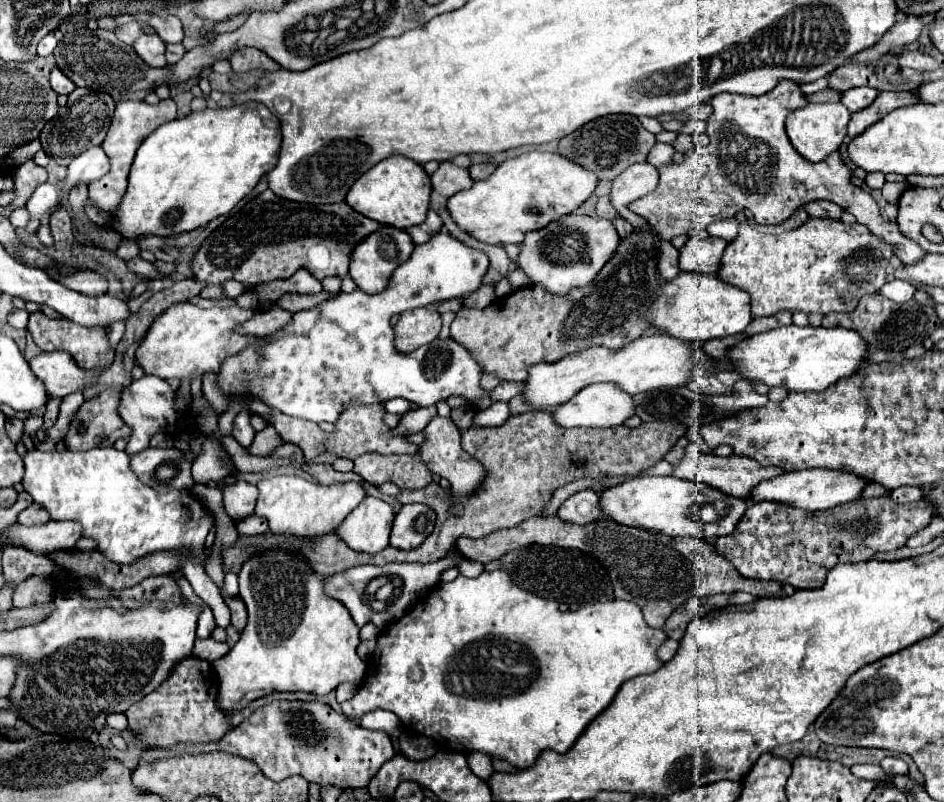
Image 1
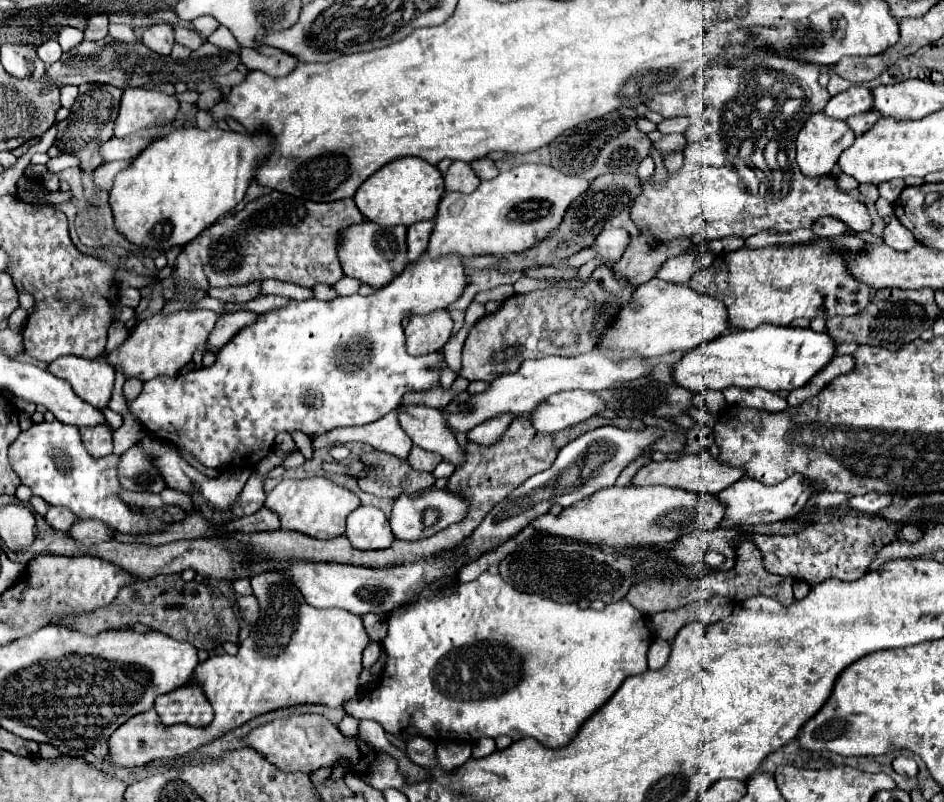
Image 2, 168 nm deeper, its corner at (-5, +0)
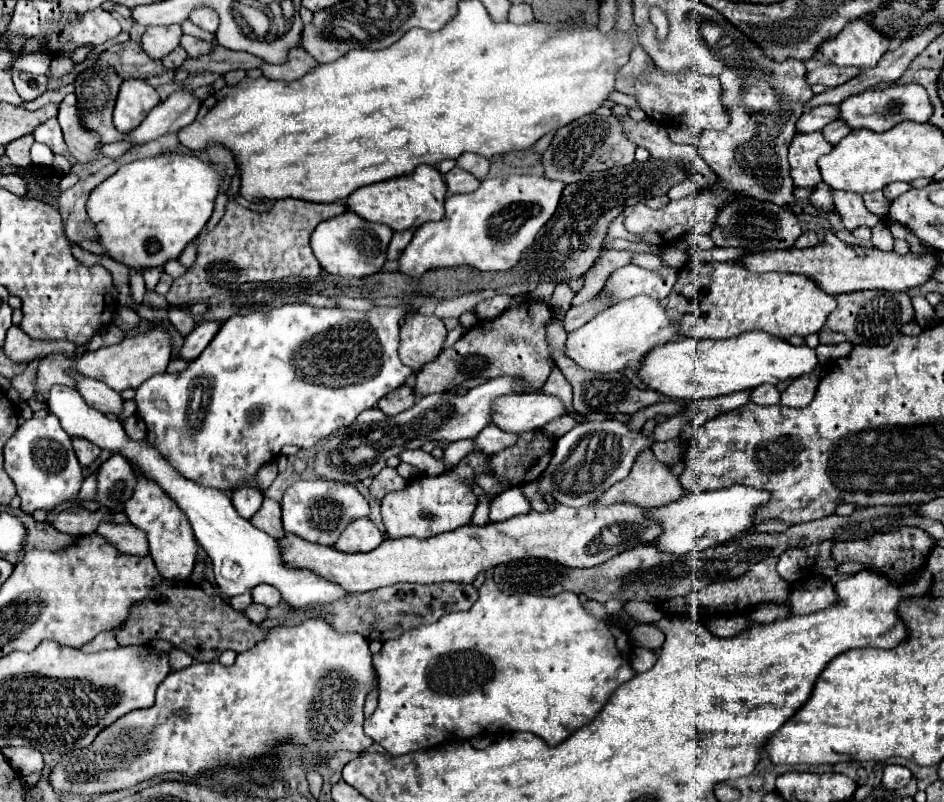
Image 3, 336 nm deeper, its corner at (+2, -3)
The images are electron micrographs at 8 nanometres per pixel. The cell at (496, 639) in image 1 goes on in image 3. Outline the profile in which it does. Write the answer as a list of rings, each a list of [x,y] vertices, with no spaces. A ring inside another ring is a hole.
[[[486,578],[484,584],[478,588],[478,600],[476,604],[472,604],[470,610],[466,612],[452,612],[442,616],[438,622],[434,624],[426,624],[426,626],[418,626],[412,628],[408,632],[402,632],[398,638],[386,640],[382,650],[378,654],[374,654],[374,668],[376,674],[380,674],[378,682],[380,682],[380,704],[376,708],[376,712],[364,720],[364,732],[378,742],[380,746],[384,746],[384,750],[392,756],[402,756],[408,752],[416,752],[416,750],[428,750],[452,740],[468,740],[472,736],[486,736],[486,734],[506,734],[506,732],[532,732],[540,738],[544,738],[550,746],[556,746],[560,742],[564,742],[574,730],[582,728],[584,724],[588,724],[588,720],[592,720],[600,708],[606,704],[606,700],[610,698],[610,694],[624,682],[628,682],[634,676],[634,670],[630,668],[630,640],[624,628],[620,628],[612,618],[596,618],[592,616],[578,600],[576,594],[572,592],[562,592],[558,596],[552,598],[544,598],[544,596],[532,596],[532,594],[514,594],[508,596],[504,592],[500,592],[494,584],[492,578]]]

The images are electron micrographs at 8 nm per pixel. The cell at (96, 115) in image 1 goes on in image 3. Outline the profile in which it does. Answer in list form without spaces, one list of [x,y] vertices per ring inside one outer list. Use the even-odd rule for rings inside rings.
[[[108,68],[108,72],[104,70],[88,70],[84,74],[80,74],[80,78],[76,78],[76,100],[78,100],[78,114],[82,120],[82,126],[88,132],[96,132],[100,138],[100,144],[110,144],[110,142],[118,142],[124,140],[124,134],[118,132],[112,124],[112,108],[116,102],[116,94],[118,88],[122,84],[122,78],[118,74],[112,72],[112,68]]]

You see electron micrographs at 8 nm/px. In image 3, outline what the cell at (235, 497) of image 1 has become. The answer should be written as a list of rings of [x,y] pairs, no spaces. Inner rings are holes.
[[[242,486],[242,488],[234,490],[234,494],[232,494],[232,504],[234,504],[236,512],[246,520],[250,520],[258,512],[262,500],[264,500],[262,492],[252,486]]]

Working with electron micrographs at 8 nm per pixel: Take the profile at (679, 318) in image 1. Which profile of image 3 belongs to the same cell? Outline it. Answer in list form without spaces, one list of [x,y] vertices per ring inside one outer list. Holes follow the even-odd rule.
[[[634,296],[610,306],[608,310],[586,322],[582,328],[568,334],[566,350],[578,366],[592,372],[608,374],[622,372],[630,362],[644,360],[646,354],[656,346],[668,344],[682,336],[684,334],[678,328],[678,320],[670,316],[658,300],[652,300],[650,296]]]

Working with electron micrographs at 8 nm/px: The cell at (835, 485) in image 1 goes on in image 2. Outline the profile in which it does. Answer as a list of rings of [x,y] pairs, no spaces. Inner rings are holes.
[[[791,475],[779,485],[763,485],[755,479],[741,477],[729,489],[723,489],[721,493],[717,493],[715,499],[725,507],[725,519],[733,521],[739,527],[749,527],[749,525],[791,521],[813,493],[815,489],[811,489],[811,485],[807,485],[807,481],[803,481],[803,477],[799,475]]]

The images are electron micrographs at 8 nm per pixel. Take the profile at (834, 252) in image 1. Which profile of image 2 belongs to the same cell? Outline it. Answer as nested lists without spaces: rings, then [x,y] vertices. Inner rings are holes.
[[[819,241],[815,245],[807,247],[763,247],[763,249],[751,249],[743,247],[731,253],[719,253],[715,255],[713,263],[707,265],[707,269],[699,269],[691,281],[689,287],[697,293],[705,293],[709,297],[717,297],[727,307],[727,321],[735,329],[755,329],[761,323],[773,323],[787,327],[793,319],[805,317],[837,317],[837,315],[855,315],[867,307],[867,301],[871,299],[871,293],[875,289],[867,289],[867,285],[859,285],[849,273],[847,265],[843,263],[839,249],[835,245],[827,245],[825,241]]]

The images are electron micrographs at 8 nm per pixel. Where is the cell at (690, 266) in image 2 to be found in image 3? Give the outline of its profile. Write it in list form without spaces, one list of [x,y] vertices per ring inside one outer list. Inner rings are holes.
[[[628,264],[612,272],[604,290],[612,296],[614,302],[634,298],[638,294],[646,294],[656,300],[662,300],[670,294],[676,280],[678,280],[678,268],[662,266],[658,270],[646,270],[646,268]]]

